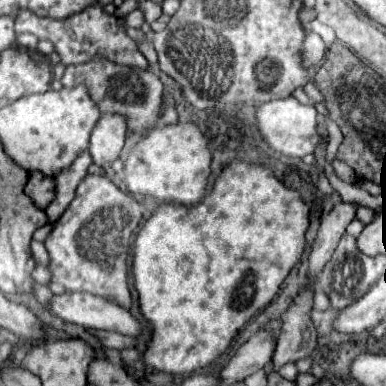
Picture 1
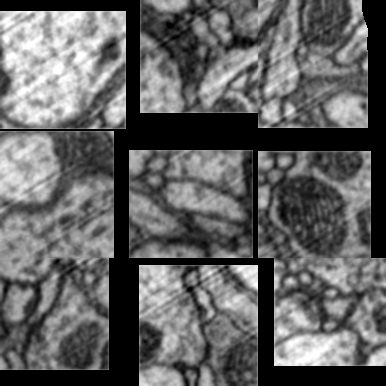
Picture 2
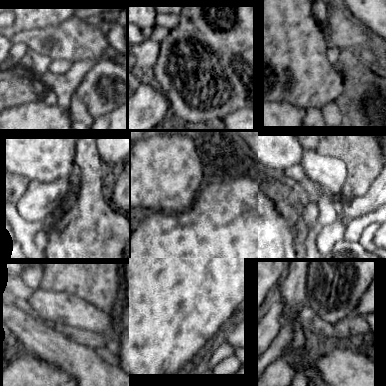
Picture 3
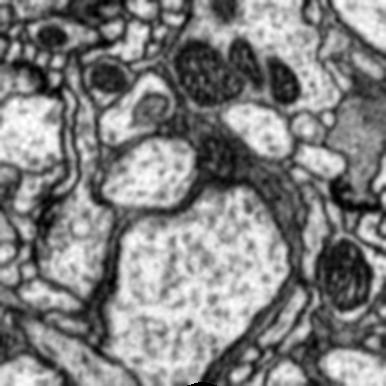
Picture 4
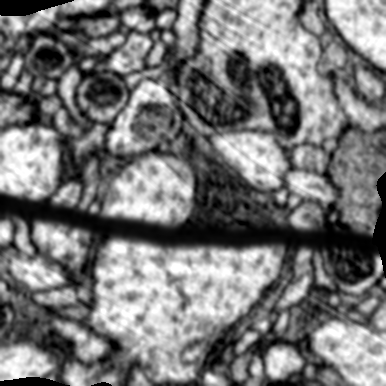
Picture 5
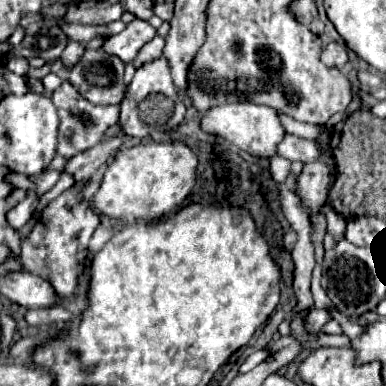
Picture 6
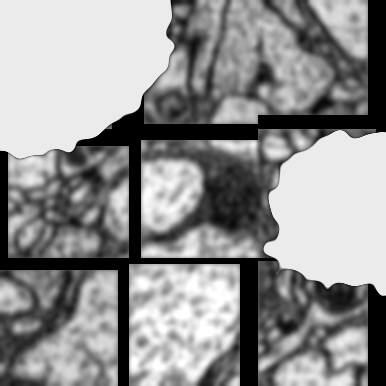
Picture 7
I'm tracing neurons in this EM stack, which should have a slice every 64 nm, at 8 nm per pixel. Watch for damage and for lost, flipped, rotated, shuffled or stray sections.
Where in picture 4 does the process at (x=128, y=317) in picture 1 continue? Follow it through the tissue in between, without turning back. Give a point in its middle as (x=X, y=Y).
(x=42, y=297)

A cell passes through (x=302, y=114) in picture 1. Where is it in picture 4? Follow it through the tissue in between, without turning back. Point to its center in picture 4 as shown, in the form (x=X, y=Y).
(x=262, y=129)

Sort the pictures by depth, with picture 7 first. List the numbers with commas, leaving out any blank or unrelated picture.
7, 6, 5, 4, 3, 2, 1

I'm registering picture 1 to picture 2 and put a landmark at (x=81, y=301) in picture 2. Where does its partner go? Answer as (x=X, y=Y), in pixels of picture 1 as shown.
(x=101, y=189)

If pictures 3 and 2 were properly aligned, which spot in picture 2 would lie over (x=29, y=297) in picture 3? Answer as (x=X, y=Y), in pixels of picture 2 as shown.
(x=149, y=183)

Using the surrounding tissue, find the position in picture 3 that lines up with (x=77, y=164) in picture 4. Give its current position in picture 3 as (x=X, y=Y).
(x=83, y=174)

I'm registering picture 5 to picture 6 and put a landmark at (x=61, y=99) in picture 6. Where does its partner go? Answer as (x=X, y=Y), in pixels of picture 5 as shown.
(x=59, y=125)

